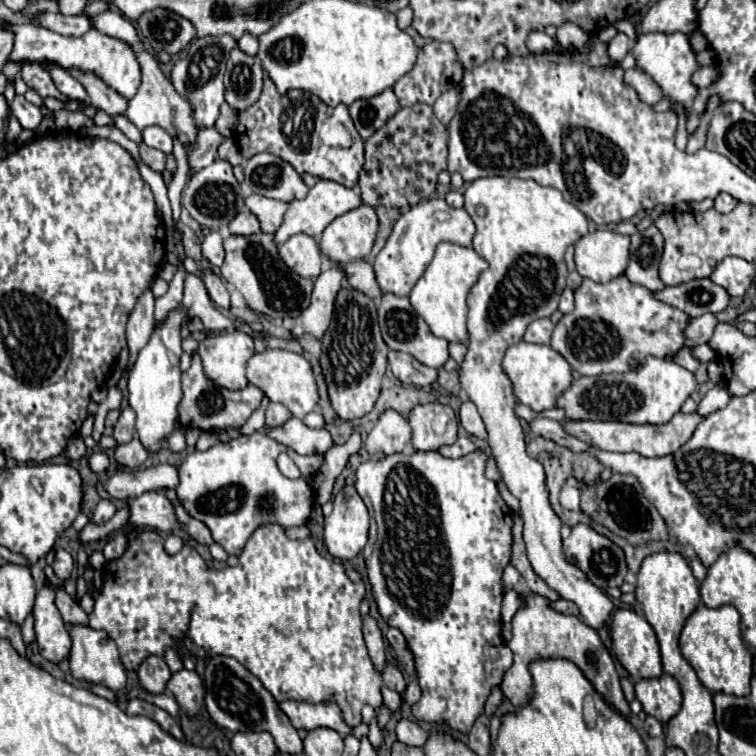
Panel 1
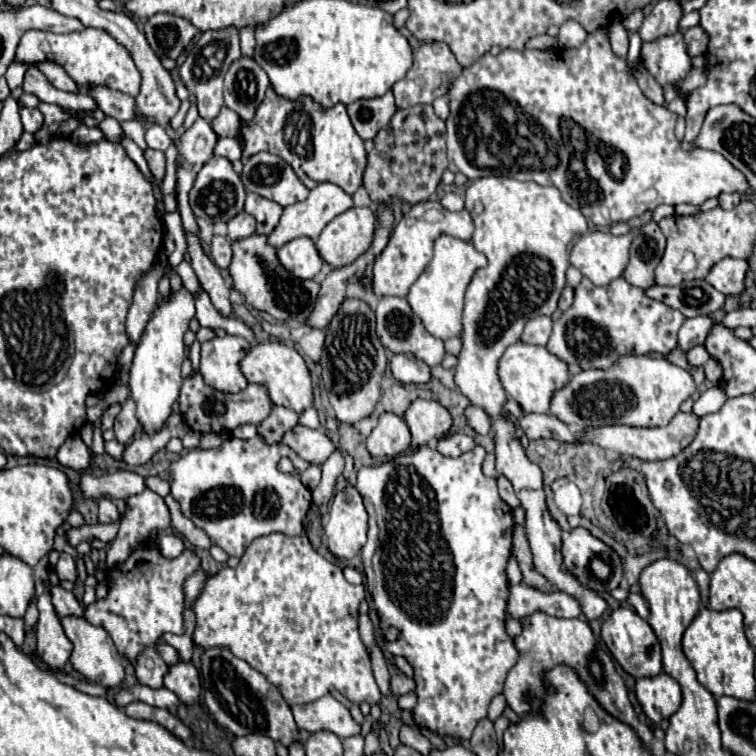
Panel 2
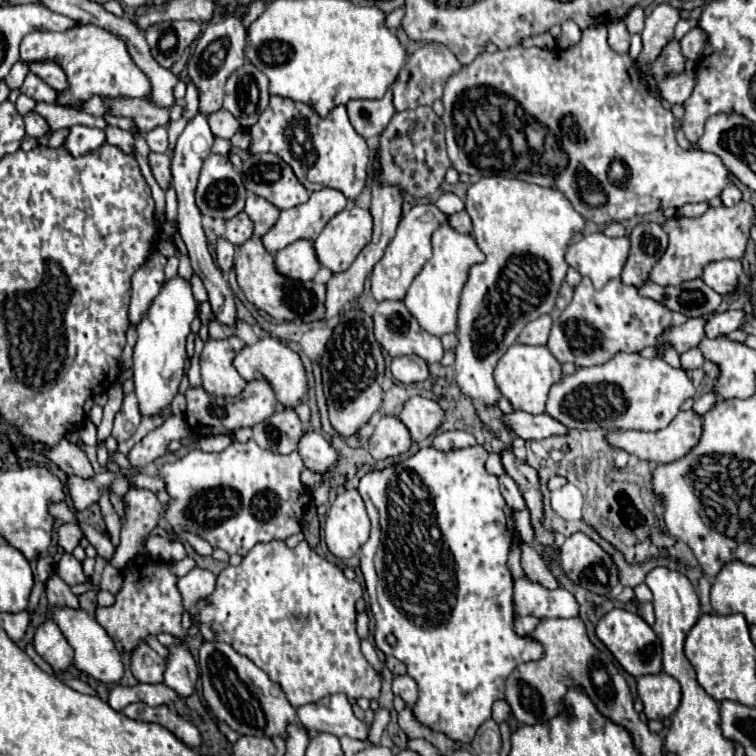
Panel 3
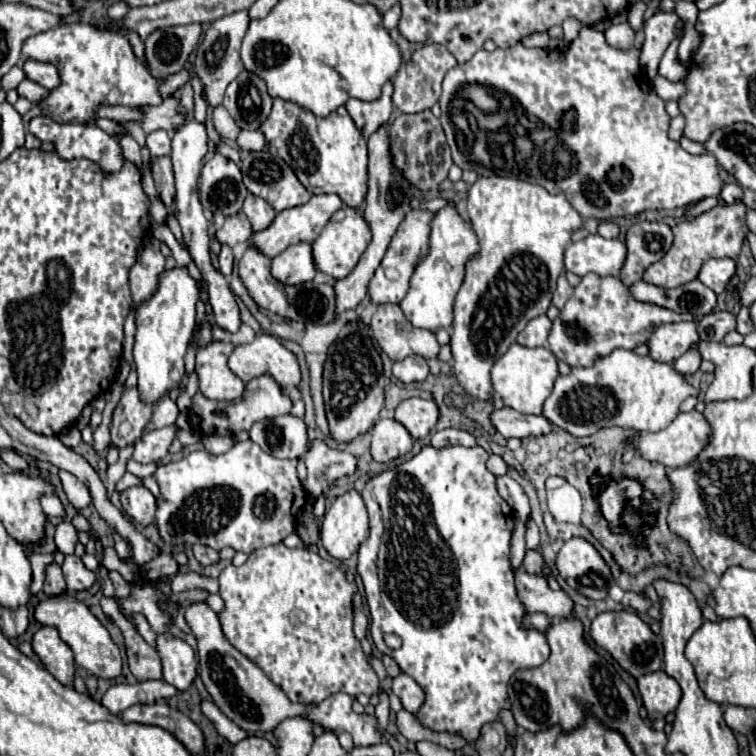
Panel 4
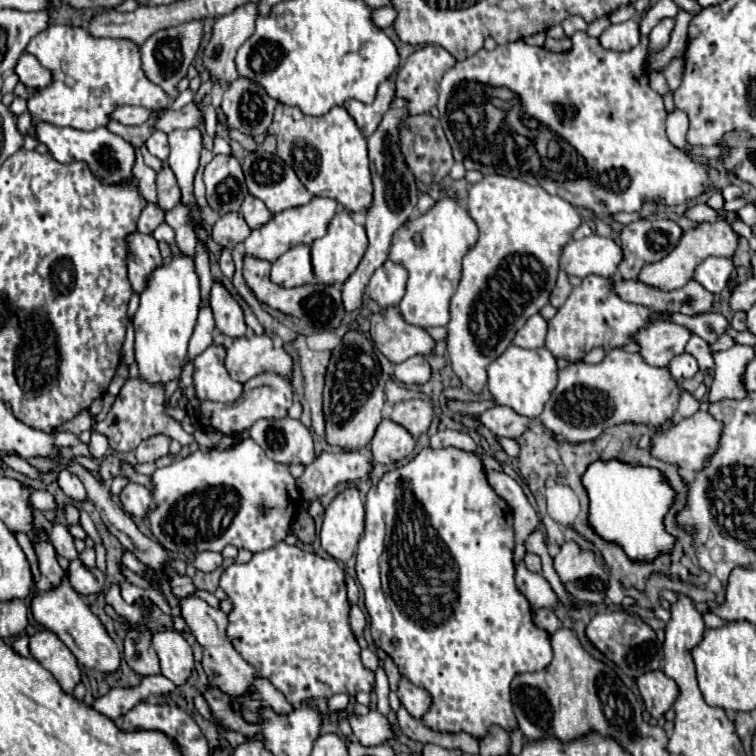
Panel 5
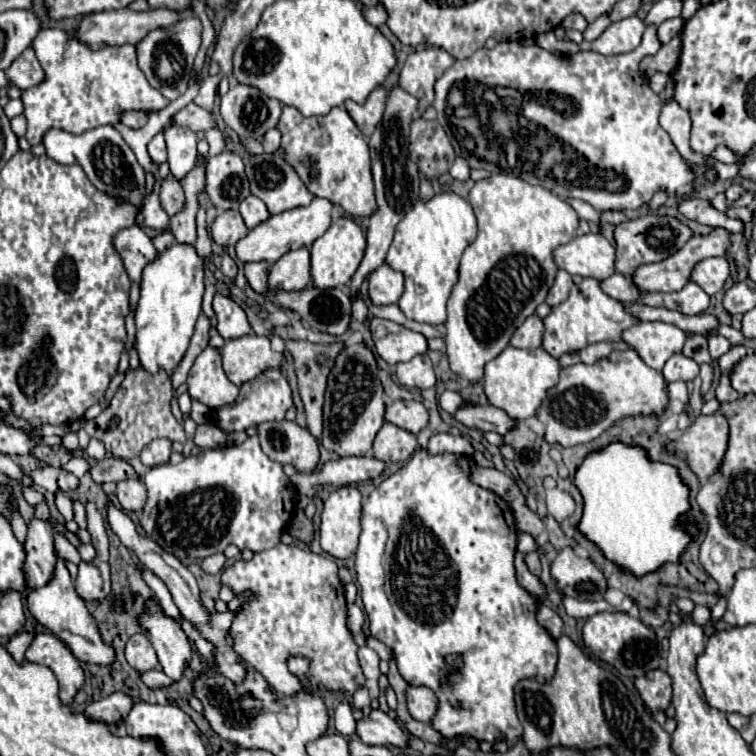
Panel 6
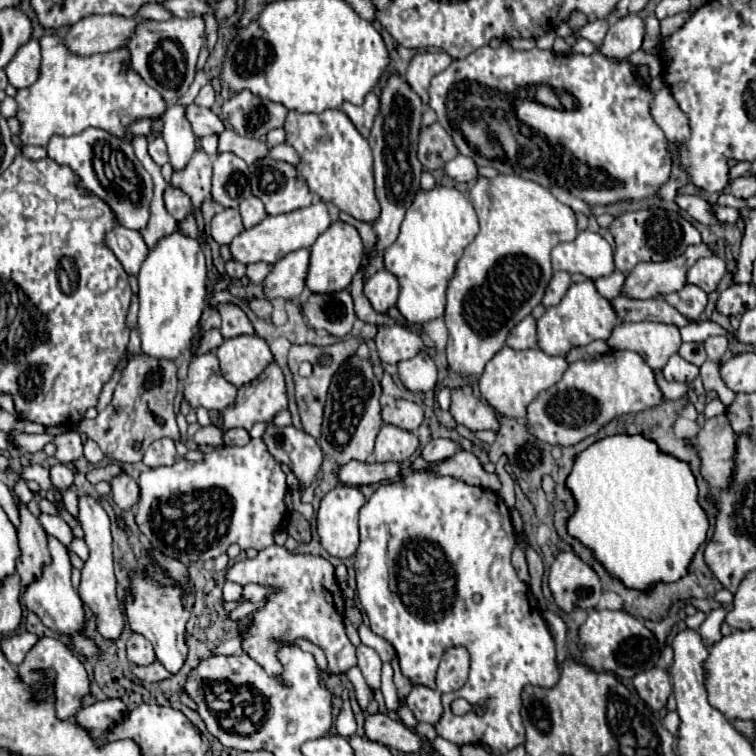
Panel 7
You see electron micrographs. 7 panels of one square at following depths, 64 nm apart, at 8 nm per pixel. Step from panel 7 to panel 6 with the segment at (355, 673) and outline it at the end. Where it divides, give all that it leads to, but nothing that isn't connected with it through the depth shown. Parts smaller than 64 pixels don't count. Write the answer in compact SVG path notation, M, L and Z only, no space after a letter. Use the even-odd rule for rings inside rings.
M366 687L359 688L353 695L352 695L352 702L356 709L362 710L365 707L370 706L371 698L369 696L368 689Z

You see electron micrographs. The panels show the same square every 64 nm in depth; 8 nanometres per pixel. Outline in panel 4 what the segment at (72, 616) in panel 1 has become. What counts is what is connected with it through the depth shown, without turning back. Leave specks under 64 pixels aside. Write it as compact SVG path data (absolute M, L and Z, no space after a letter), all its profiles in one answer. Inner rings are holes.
M54 562L46 564L46 580L44 580L42 592L46 596L56 596L64 590L66 590L66 582L64 582L64 576L62 576L62 568Z

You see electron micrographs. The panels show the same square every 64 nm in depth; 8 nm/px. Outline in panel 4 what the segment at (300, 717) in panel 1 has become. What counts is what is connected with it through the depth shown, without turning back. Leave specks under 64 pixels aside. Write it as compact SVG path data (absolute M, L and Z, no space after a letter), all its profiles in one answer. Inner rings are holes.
M344 692L332 694L324 702L310 708L308 718L326 730L340 734L350 732L356 746L372 746L382 740L378 720L374 714L356 714L352 710L352 698Z

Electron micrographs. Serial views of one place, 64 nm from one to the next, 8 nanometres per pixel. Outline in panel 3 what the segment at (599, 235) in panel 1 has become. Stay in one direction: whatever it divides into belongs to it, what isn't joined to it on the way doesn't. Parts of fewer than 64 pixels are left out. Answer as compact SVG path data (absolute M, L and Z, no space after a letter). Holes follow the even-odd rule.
M602 232L588 234L580 242L568 246L566 262L582 276L588 276L596 288L610 278L620 278L624 260L628 258L628 238L608 238Z

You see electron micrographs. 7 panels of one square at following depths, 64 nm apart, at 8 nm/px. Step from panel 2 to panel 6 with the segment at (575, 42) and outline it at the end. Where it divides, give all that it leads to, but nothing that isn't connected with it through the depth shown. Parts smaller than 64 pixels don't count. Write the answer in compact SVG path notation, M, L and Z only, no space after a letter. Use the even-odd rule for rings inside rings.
M570 14L570 16L566 16L564 18L564 22L562 22L562 26L564 28L574 28L574 30L580 30L580 32L584 32L584 28L586 28L586 20L584 20L584 16L582 14Z

